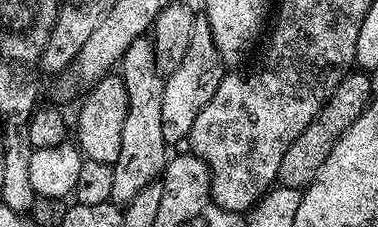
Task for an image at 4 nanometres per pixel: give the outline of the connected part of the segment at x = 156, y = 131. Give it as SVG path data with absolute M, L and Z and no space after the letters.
M142 37L131 41L131 45L127 45L127 53L123 53L119 64L119 74L121 86L125 89L127 109L121 126L119 157L111 165L113 169L111 173L111 200L118 205L124 205L131 202L135 193L139 193L139 189L143 189L143 185L151 185L156 182L161 172L164 171L167 162L167 154L165 155L167 144L163 137L163 89L165 88L165 79L157 72L152 38Z

